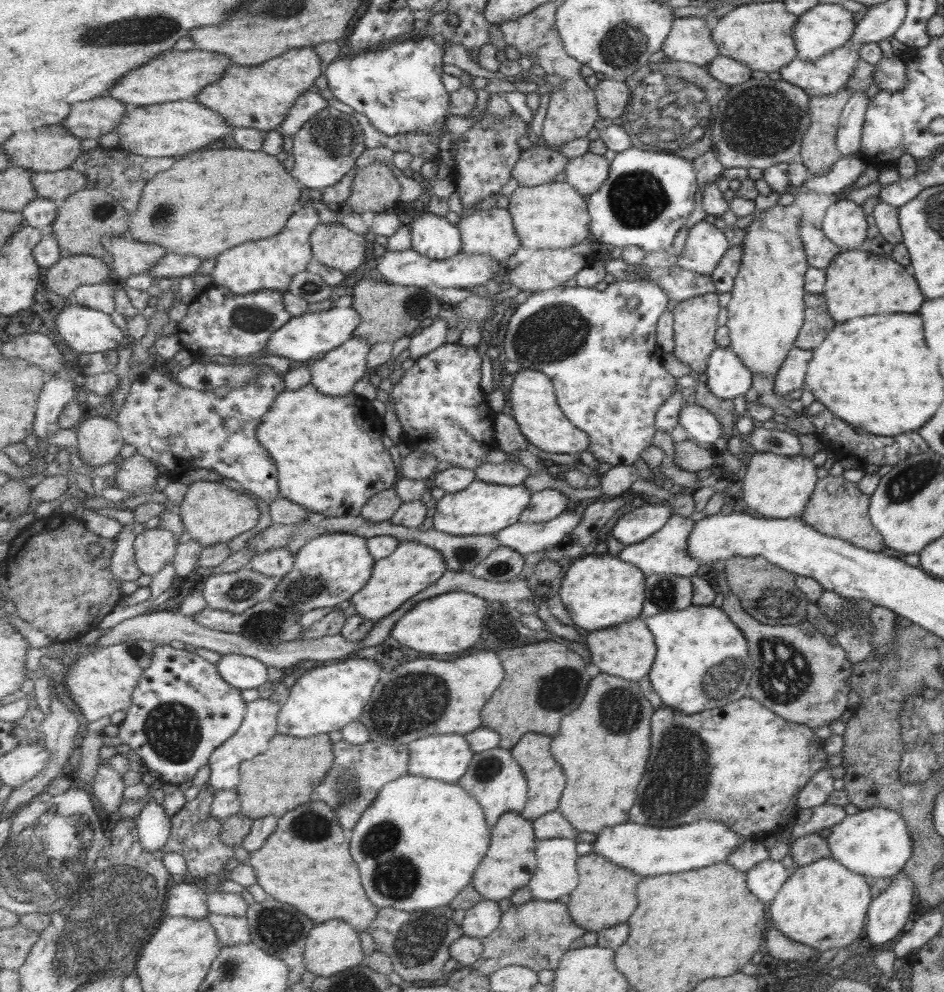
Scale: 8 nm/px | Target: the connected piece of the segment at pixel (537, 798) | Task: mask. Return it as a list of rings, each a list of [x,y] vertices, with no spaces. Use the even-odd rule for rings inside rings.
[[[525,734],[524,739],[513,749],[513,754],[523,766],[531,787],[528,804],[522,814],[533,821],[558,810],[562,804],[562,794],[566,790],[568,776],[552,754],[552,740],[554,738],[546,734]]]

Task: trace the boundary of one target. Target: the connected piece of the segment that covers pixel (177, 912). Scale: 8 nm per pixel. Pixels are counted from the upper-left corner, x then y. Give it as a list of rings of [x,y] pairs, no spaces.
[[[178,880],[170,890],[166,912],[177,917],[206,919],[211,913],[208,895],[196,885]]]

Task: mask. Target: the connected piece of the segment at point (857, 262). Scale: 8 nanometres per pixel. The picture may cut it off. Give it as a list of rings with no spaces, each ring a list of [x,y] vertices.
[[[845,249],[830,262],[825,274],[827,281],[822,293],[826,297],[828,312],[837,323],[884,312],[917,313],[925,301],[916,280],[904,266],[891,257],[877,255],[872,251]]]

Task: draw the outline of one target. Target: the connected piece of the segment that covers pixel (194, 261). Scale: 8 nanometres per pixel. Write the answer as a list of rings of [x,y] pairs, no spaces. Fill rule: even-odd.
[[[169,253],[162,259],[160,265],[156,265],[154,269],[150,269],[148,275],[156,279],[171,279],[191,277],[198,274],[200,266],[204,264],[205,260],[198,258],[198,256],[184,256],[185,254]]]

